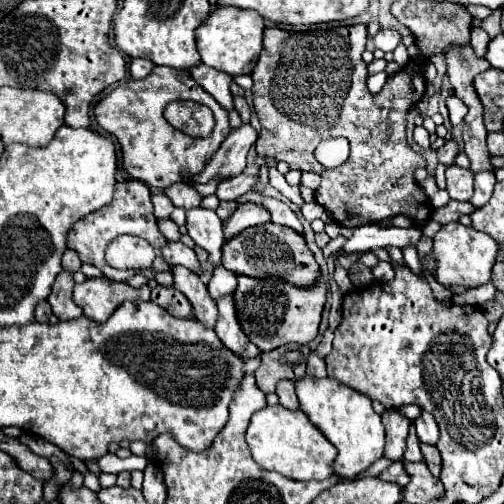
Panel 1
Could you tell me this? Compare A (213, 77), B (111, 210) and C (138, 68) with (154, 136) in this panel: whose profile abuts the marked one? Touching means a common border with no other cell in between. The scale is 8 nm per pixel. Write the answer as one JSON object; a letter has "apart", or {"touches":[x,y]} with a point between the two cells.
{"A":{"touches":[207,92]},"B":{"touches":[141,181]},"C":{"touches":[144,77]}}

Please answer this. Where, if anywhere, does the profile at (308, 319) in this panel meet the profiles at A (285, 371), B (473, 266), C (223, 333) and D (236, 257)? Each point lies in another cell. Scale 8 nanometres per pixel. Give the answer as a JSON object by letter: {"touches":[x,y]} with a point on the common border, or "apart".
{"A":{"touches":[286,343]},"B":"apart","C":{"touches":[237,320]},"D":{"touches":[280,280]}}

